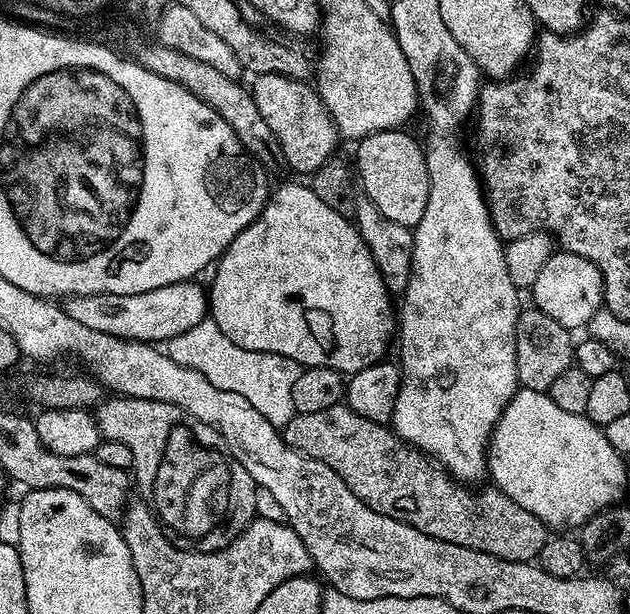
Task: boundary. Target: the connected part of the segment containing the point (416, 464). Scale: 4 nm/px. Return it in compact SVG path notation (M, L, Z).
M348 405L319 413L294 414L283 429L283 438L287 446L335 469L351 493L371 509L395 517L419 529L419 533L516 563L532 563L541 554L547 528L535 513L527 513L523 505L515 505L511 497L496 489L473 491L477 489L454 479L386 424L367 421L367 417L359 417Z

